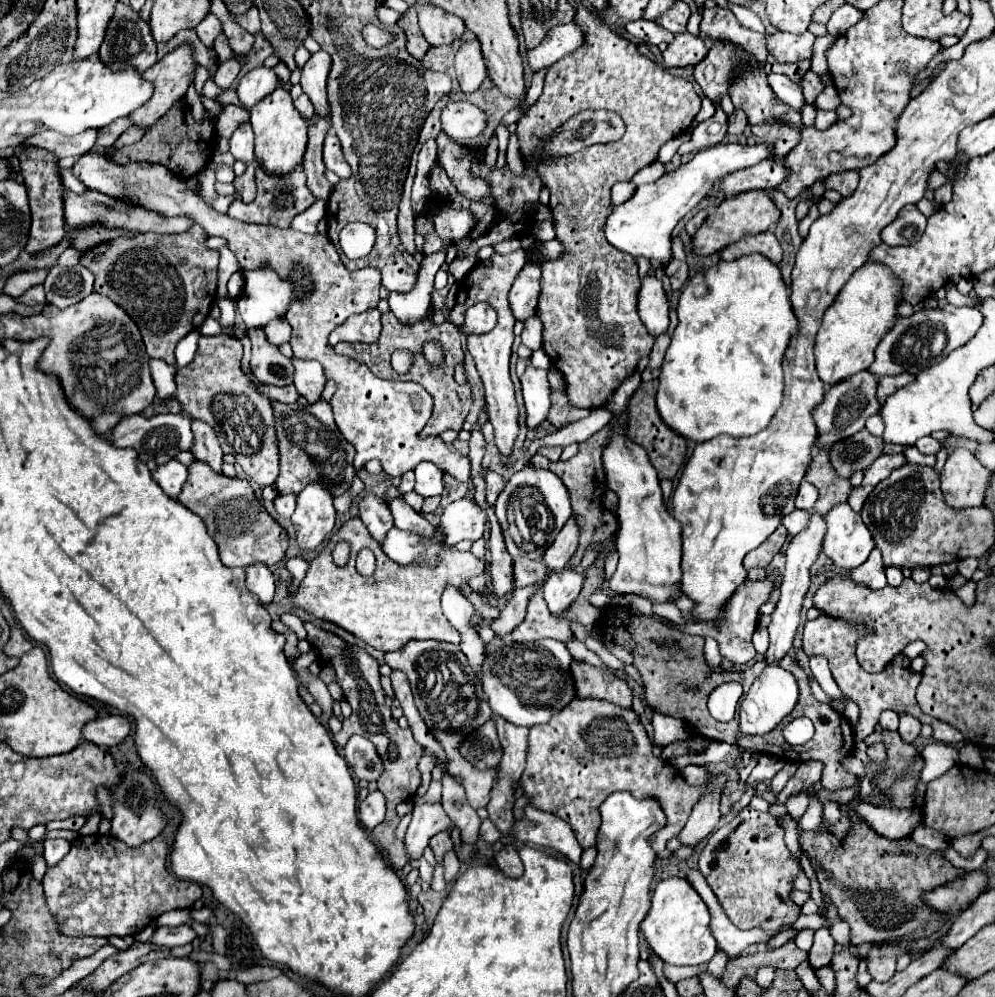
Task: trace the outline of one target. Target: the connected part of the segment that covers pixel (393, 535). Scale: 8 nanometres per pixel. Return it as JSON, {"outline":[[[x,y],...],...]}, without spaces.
{"outline":[[[393,527],[381,547],[387,557],[401,565],[435,567],[443,561],[439,555],[439,551],[445,547],[443,529],[435,527],[435,537],[431,537],[431,541],[423,541],[423,537],[415,537],[415,533],[403,533]]]}

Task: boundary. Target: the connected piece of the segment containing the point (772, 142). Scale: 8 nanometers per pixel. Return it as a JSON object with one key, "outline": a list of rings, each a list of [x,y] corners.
{"outline":[[[765,123],[765,125],[755,125],[751,127],[753,135],[757,141],[767,143],[775,157],[785,159],[785,155],[799,143],[799,129],[789,127],[789,125],[779,125],[779,123]]]}

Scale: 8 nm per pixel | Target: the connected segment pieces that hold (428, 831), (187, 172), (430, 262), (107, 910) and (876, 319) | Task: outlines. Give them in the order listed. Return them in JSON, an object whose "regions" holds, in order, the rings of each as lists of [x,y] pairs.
{"regions":[[[[417,805],[413,807],[412,820],[407,833],[405,833],[405,849],[407,849],[407,857],[409,859],[421,859],[429,839],[443,831],[443,829],[451,829],[451,838],[454,843],[455,850],[459,850],[462,845],[457,827],[451,823],[451,819],[445,815],[441,805]]],[[[179,101],[175,103],[167,115],[161,117],[161,121],[157,121],[141,141],[129,145],[129,147],[121,147],[115,155],[113,155],[113,161],[125,165],[125,163],[131,163],[131,161],[149,161],[149,163],[161,163],[165,165],[167,169],[171,169],[173,173],[181,175],[183,179],[199,173],[203,169],[203,163],[205,159],[209,157],[211,153],[211,147],[213,147],[213,141],[215,141],[215,131],[213,127],[209,125],[209,121],[205,119],[205,123],[195,123],[193,117],[191,117],[191,111],[187,107],[185,101]]],[[[437,251],[433,255],[425,255],[421,269],[419,269],[419,281],[413,287],[413,291],[401,295],[401,293],[389,293],[389,307],[397,315],[401,323],[415,323],[423,315],[427,315],[431,305],[431,289],[433,289],[433,277],[445,263],[445,251]]],[[[101,833],[89,837],[77,837],[71,843],[71,851],[57,865],[47,867],[47,873],[43,877],[45,901],[59,925],[59,933],[67,937],[87,937],[87,935],[125,937],[135,935],[139,929],[149,925],[155,917],[159,917],[165,911],[193,907],[193,903],[201,899],[203,891],[197,883],[179,879],[169,871],[167,867],[169,853],[171,845],[165,837],[155,837],[139,847],[129,847],[117,837]]],[[[863,265],[841,289],[835,303],[825,311],[815,343],[817,373],[825,383],[843,381],[871,365],[875,345],[889,333],[897,321],[897,305],[903,301],[903,281],[899,281],[887,265]]]]}

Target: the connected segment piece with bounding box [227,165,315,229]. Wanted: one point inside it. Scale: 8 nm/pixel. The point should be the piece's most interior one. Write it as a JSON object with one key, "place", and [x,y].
{"place":[280,198]}

